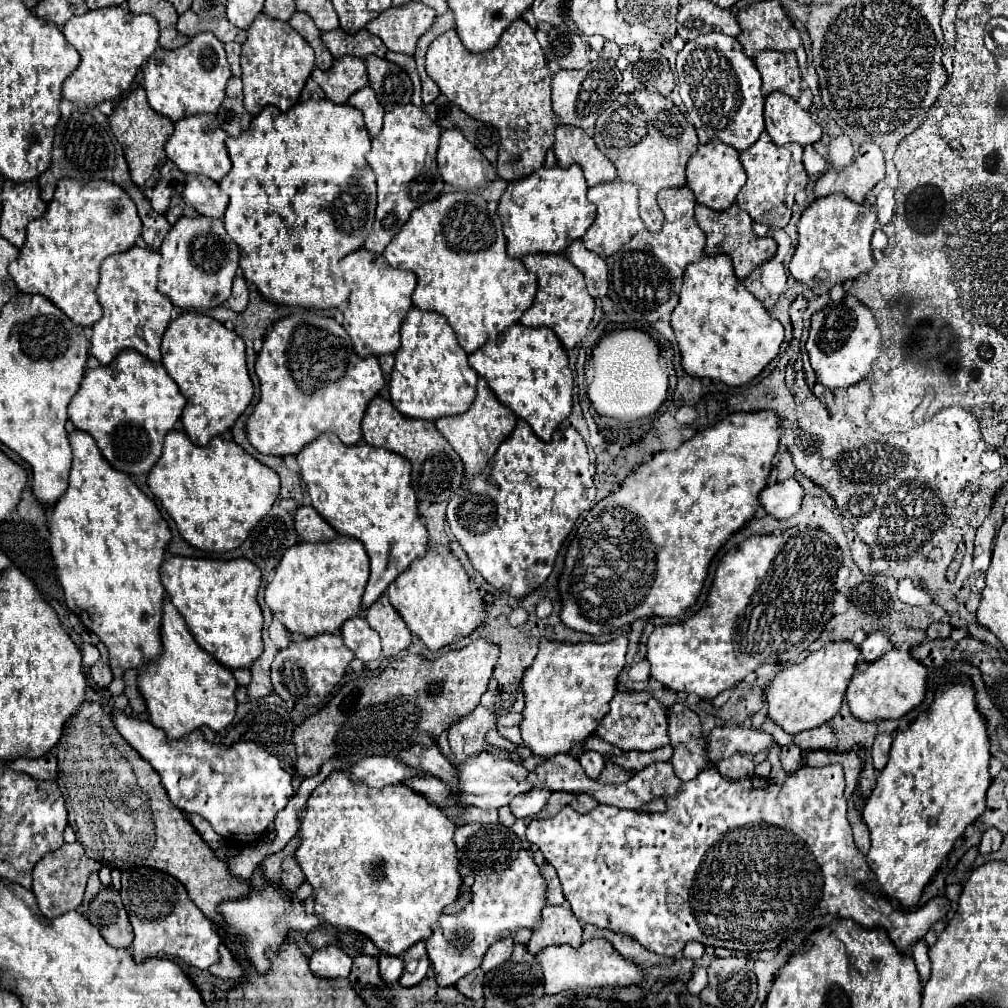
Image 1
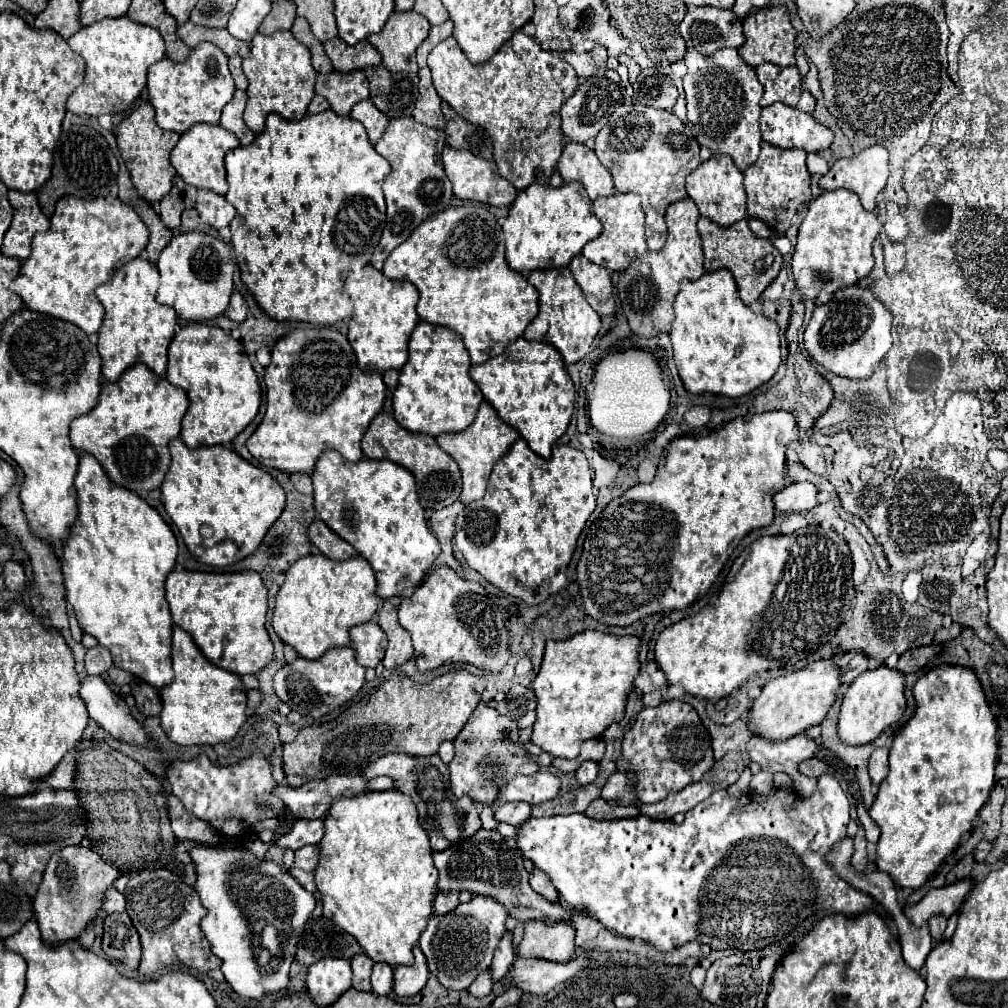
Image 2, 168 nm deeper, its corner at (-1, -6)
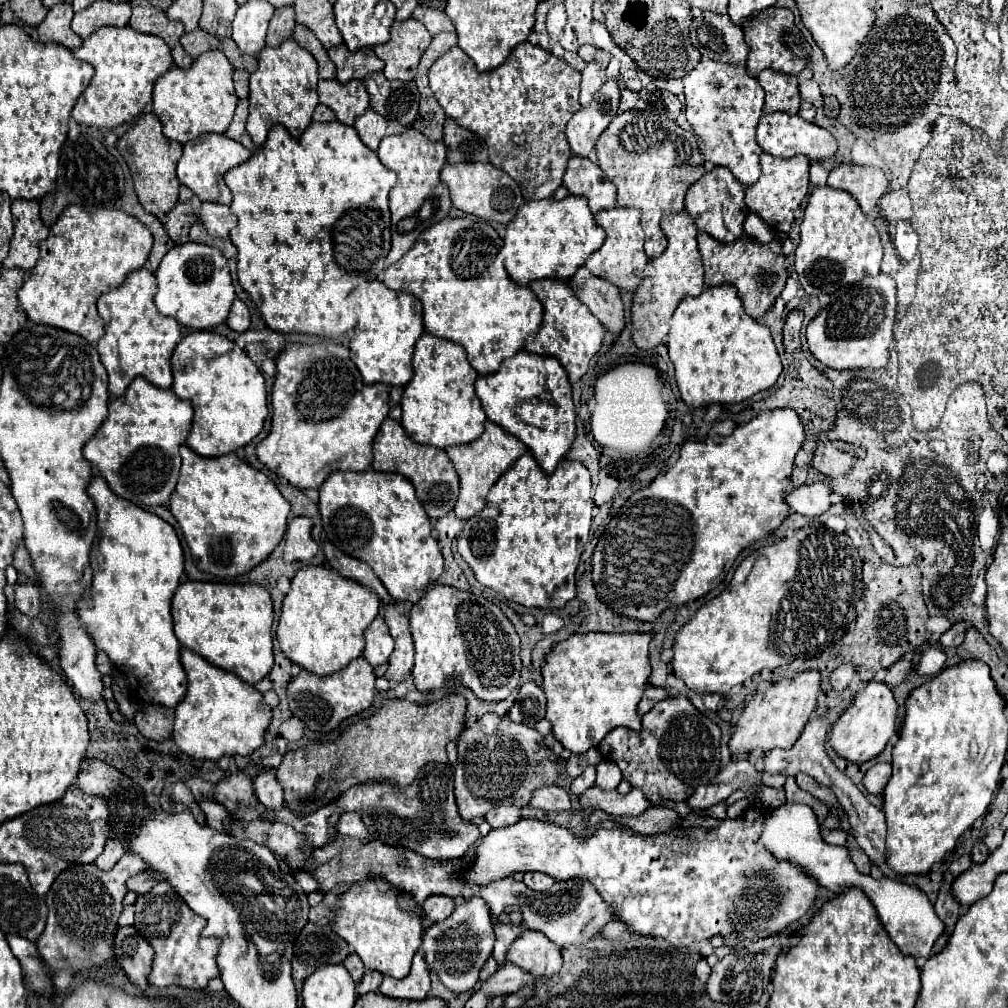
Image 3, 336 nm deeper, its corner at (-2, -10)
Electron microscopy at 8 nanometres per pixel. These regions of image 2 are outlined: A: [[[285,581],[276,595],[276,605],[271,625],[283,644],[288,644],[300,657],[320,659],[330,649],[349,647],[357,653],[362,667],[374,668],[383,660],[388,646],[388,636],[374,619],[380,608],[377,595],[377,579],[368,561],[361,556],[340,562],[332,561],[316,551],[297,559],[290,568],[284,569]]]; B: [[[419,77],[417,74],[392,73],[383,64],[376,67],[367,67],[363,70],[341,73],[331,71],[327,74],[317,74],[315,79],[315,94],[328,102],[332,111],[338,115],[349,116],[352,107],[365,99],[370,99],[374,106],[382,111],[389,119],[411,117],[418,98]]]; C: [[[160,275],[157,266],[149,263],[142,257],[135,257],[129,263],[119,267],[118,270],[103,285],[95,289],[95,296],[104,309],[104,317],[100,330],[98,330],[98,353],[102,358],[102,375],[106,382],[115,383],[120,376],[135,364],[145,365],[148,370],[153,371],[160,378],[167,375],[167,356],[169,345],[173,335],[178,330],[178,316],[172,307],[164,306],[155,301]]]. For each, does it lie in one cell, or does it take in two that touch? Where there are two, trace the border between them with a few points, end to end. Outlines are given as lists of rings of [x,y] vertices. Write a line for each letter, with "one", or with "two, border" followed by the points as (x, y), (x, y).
A: two, border (373, 619), (355, 624), (348, 631), (350, 645)
B: two, border (363, 70), (362, 72), (368, 83), (369, 98)
C: one

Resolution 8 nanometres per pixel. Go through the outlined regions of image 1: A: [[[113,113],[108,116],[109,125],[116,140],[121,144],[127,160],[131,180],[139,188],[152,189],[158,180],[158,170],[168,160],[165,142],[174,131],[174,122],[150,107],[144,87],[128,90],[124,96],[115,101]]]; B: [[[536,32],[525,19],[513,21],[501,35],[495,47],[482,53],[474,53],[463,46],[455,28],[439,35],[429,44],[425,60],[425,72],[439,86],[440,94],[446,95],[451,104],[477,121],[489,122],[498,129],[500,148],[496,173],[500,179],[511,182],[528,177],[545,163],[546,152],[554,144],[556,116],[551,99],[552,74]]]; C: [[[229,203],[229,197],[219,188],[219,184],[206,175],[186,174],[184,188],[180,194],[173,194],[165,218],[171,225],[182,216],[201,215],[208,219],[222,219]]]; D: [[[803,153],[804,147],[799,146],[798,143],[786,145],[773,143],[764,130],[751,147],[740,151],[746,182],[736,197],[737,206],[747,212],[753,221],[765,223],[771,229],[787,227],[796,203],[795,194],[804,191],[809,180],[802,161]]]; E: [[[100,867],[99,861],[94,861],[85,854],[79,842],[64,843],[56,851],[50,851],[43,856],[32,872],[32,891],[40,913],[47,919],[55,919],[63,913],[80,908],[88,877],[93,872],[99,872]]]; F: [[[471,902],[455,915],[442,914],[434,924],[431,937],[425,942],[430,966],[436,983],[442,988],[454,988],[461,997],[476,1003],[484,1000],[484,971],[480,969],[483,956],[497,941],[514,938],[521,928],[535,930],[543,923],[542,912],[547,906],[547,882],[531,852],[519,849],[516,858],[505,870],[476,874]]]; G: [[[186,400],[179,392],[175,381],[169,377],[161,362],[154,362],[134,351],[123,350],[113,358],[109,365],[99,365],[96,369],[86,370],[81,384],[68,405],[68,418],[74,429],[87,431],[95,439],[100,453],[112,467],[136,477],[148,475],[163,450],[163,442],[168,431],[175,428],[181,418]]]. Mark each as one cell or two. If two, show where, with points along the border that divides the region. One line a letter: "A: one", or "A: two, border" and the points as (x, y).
A: one
B: one
C: two, border (181, 193), (181, 197), (197, 214)
D: one
E: one
F: two, border (479, 968), (471, 970), (453, 985)
G: one

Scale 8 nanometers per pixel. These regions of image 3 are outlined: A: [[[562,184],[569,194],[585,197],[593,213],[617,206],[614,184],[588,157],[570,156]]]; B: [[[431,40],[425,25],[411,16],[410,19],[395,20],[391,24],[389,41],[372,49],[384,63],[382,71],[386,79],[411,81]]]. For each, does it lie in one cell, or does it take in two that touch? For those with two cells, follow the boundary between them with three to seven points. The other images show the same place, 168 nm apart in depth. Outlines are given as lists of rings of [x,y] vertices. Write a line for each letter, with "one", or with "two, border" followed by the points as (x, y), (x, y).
A: one
B: one

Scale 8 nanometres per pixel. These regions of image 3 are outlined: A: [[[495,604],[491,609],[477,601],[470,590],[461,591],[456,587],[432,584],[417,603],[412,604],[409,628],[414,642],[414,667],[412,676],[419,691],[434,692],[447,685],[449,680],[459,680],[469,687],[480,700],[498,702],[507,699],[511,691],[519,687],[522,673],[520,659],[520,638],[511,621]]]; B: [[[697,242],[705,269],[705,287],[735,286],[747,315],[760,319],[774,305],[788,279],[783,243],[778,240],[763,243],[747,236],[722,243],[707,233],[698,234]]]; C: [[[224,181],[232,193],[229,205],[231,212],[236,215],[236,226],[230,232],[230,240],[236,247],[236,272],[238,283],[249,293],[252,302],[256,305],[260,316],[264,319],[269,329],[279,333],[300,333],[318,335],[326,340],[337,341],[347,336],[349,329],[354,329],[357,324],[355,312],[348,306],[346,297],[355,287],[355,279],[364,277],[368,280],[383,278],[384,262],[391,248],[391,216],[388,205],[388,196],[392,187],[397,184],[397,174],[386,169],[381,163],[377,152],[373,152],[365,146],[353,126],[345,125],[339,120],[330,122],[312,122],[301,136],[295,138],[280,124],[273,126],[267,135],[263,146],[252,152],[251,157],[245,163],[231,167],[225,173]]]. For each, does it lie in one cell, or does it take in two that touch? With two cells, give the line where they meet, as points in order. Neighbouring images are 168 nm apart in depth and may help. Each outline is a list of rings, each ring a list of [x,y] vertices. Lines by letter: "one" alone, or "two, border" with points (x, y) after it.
A: one
B: one
C: one

